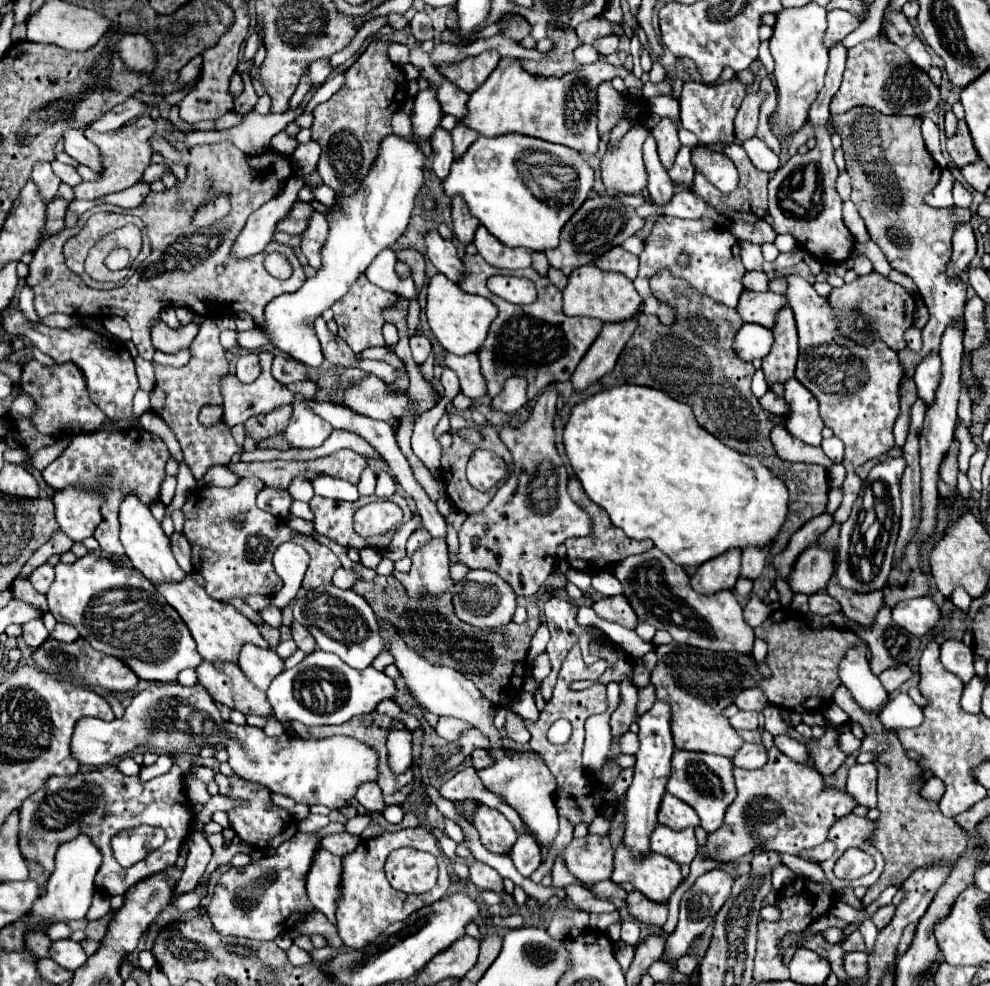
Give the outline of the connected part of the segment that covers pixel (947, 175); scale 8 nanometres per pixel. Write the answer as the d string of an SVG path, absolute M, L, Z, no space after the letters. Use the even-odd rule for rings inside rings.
M948 169L942 171L942 179L938 181L938 185L934 187L932 193L926 195L926 203L932 205L932 207L952 207L954 201L952 201L952 185L954 185L954 177Z

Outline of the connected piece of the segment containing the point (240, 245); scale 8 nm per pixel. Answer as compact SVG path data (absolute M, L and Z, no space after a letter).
M294 175L288 183L286 189L264 203L260 209L256 209L244 227L244 231L238 235L236 245L234 245L234 255L236 257L252 257L256 253L262 253L264 247L272 241L276 233L276 225L286 217L288 209L298 201L298 191L304 187L302 177Z

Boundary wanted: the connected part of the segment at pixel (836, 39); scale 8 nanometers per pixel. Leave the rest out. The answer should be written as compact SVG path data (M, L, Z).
M842 9L830 11L828 13L828 29L826 29L826 35L824 35L824 47L830 49L832 45L840 43L858 25L860 25L860 21L850 11L842 11Z

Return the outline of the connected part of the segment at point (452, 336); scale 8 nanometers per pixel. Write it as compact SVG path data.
M434 275L428 285L428 305L426 305L426 317L430 323L430 329L438 343L454 355L468 355L478 353L484 345L484 339L488 335L488 329L492 321L496 319L496 305L484 297L464 293L458 285L448 281L444 275Z

